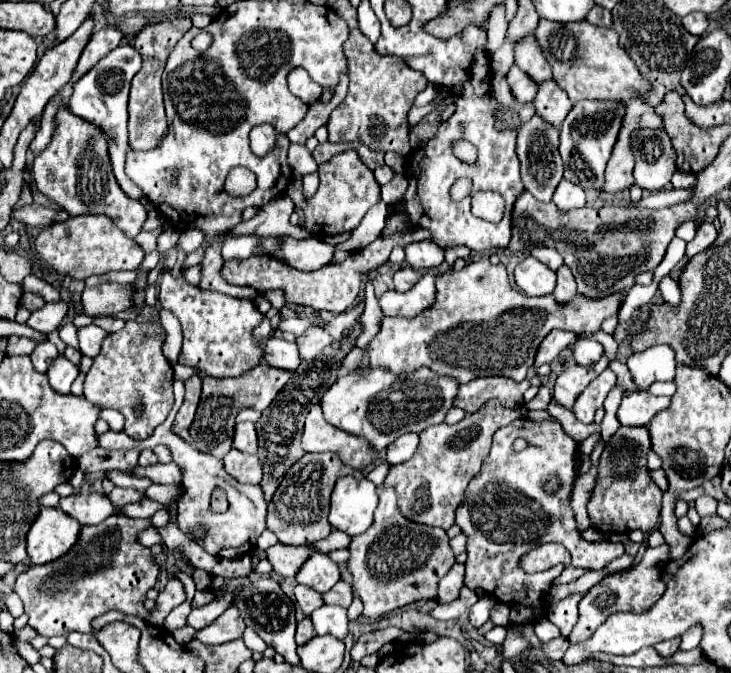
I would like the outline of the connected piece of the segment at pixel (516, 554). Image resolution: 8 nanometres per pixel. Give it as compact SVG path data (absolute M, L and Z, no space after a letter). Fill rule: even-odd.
M524 418L496 430L488 458L482 462L482 470L470 480L464 502L456 510L456 524L468 536L466 586L470 590L480 588L500 602L530 608L534 620L538 620L546 614L546 600L552 582L560 576L564 564L528 574L520 566L520 558L526 552L546 542L560 542L570 552L572 566L592 570L600 570L610 560L624 554L624 544L610 544L608 540L588 542L576 526L574 512L570 508L570 494L578 470L576 450L578 444L556 422L532 422ZM516 438L526 438L532 446L522 452L514 452L512 442ZM554 474L560 478L560 490L546 494L542 484Z

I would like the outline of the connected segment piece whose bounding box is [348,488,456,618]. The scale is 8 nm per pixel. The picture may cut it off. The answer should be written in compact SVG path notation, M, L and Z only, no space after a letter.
M390 488L380 492L380 504L374 512L372 526L364 534L354 536L348 550L352 554L348 560L348 570L354 578L352 590L362 598L362 614L366 618L382 616L418 600L436 598L440 578L446 576L456 562L446 530L412 524L402 518L396 506L396 494Z

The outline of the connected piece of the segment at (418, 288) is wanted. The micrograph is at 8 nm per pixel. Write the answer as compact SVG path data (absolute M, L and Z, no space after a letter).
M424 274L420 278L420 282L412 290L404 292L404 294L398 294L396 290L384 292L382 298L380 298L382 312L386 316L412 318L412 316L418 316L420 312L428 310L436 300L434 278L436 278L434 274Z

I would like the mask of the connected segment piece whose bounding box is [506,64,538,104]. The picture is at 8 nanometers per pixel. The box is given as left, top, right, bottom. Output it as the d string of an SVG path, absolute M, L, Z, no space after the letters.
M512 64L512 68L510 68L506 78L510 82L510 88L512 88L518 104L524 104L524 102L530 102L530 100L536 98L538 84L526 72L522 72L516 64Z

